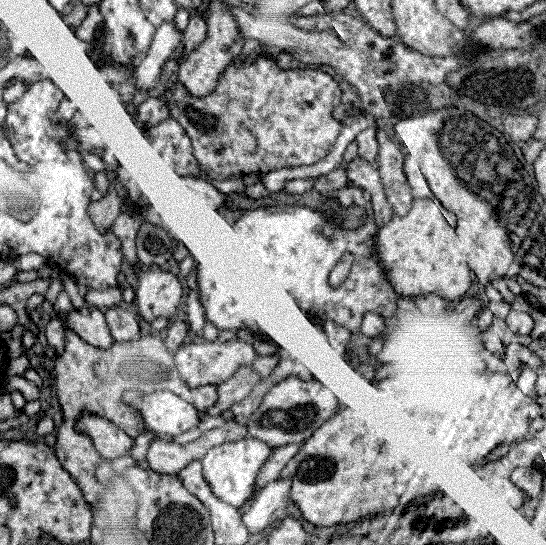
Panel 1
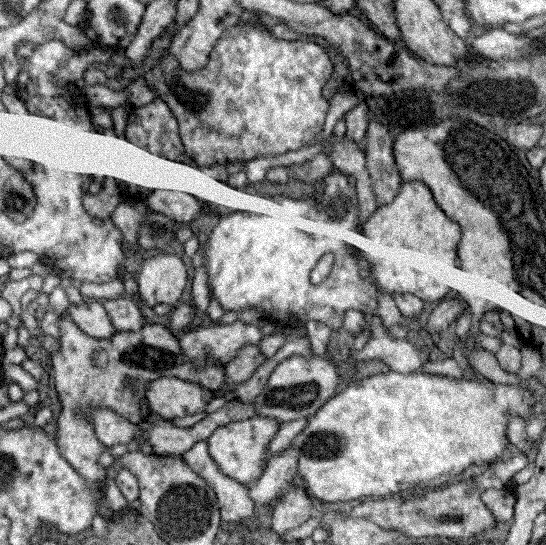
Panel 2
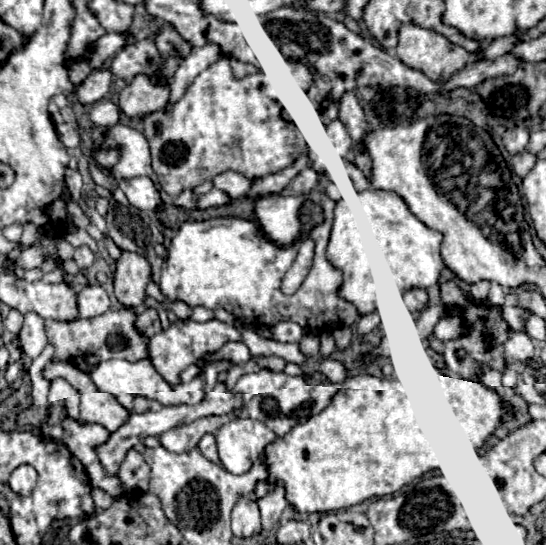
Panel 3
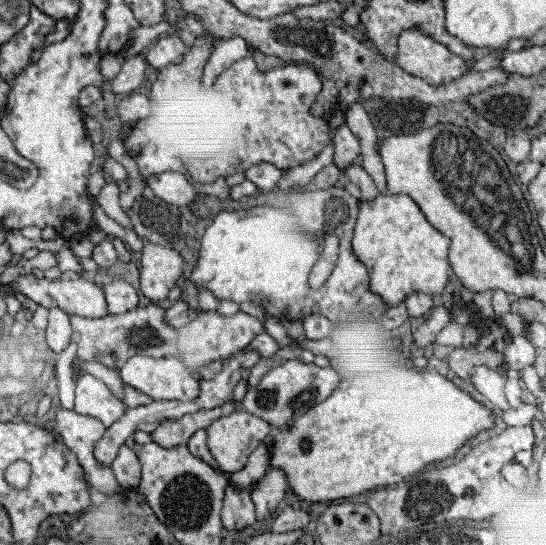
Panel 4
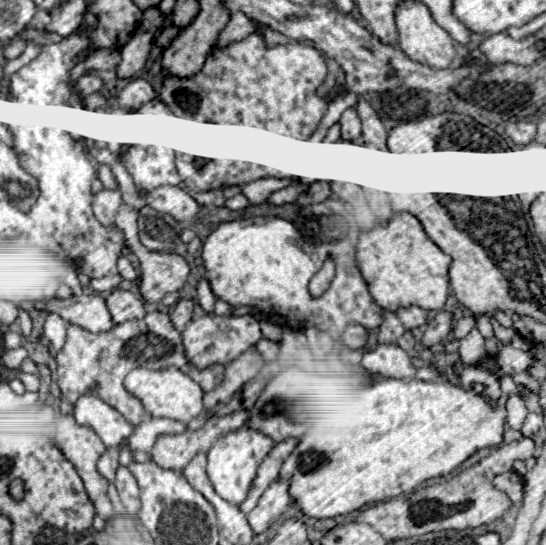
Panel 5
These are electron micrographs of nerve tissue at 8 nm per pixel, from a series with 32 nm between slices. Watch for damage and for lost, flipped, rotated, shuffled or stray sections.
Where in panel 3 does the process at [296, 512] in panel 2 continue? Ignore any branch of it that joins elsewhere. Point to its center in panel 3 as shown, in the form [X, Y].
[293, 531]

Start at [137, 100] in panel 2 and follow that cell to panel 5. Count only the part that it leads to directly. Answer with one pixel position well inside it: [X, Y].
[138, 93]

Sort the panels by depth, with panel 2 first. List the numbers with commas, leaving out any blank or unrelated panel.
2, 1, 5, 4, 3

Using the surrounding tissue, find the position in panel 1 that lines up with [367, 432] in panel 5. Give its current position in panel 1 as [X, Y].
[366, 442]

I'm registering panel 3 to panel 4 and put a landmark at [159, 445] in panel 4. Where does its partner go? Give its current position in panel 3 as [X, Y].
[169, 449]

